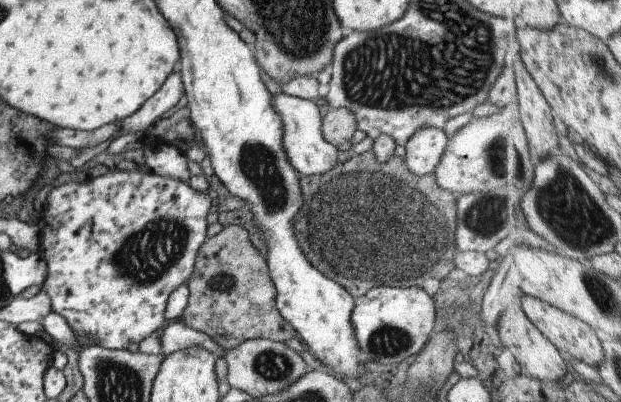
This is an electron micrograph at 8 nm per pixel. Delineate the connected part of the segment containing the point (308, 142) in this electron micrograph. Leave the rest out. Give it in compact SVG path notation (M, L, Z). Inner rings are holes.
M284 93L271 94L270 97L272 97L272 109L278 113L282 129L284 129L282 131L282 147L284 147L286 159L298 175L304 175L304 177L320 175L320 173L328 171L332 165L336 165L338 149L324 141L320 131L320 113L314 102Z

